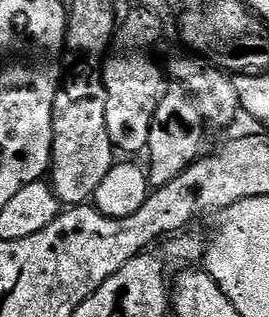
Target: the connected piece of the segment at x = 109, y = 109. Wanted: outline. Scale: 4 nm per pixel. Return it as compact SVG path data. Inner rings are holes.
M124 56L117 64L103 65L106 98L106 130L112 139L113 149L124 152L143 153L150 138L150 122L158 102L166 91L165 73L156 64L151 64L144 56Z

